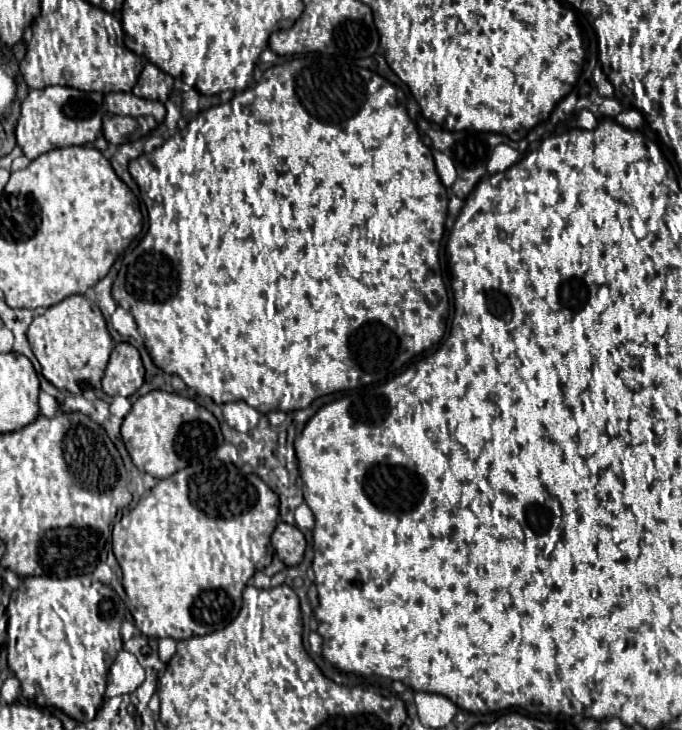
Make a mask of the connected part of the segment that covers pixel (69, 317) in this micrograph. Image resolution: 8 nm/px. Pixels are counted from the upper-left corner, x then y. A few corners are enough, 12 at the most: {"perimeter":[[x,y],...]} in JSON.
{"perimeter":[[83,296],[35,316],[27,332],[59,390],[99,390],[113,338]]}

